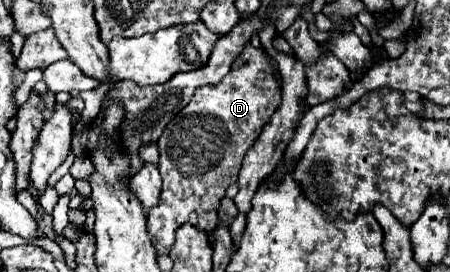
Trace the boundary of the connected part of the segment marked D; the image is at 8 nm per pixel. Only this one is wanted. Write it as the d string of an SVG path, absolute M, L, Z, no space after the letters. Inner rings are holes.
M247 43L239 59L233 61L231 71L219 83L199 87L191 103L163 129L159 139L163 191L157 207L147 213L149 233L153 235L153 245L159 255L169 255L173 235L177 227L187 221L187 215L197 213L197 227L203 231L215 227L225 189L237 181L247 149L255 143L263 125L279 107L279 101L281 83L275 77L271 59L263 49L255 49Z

